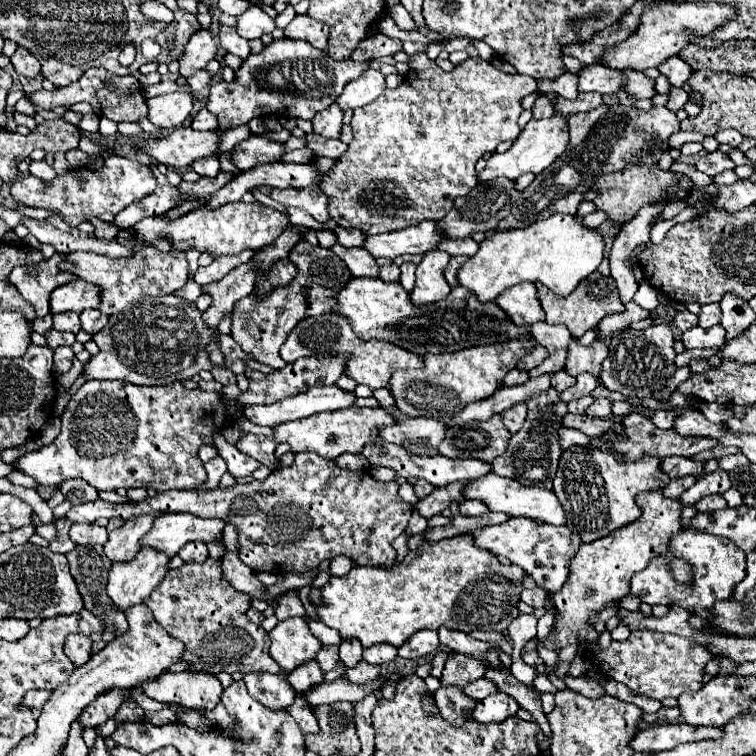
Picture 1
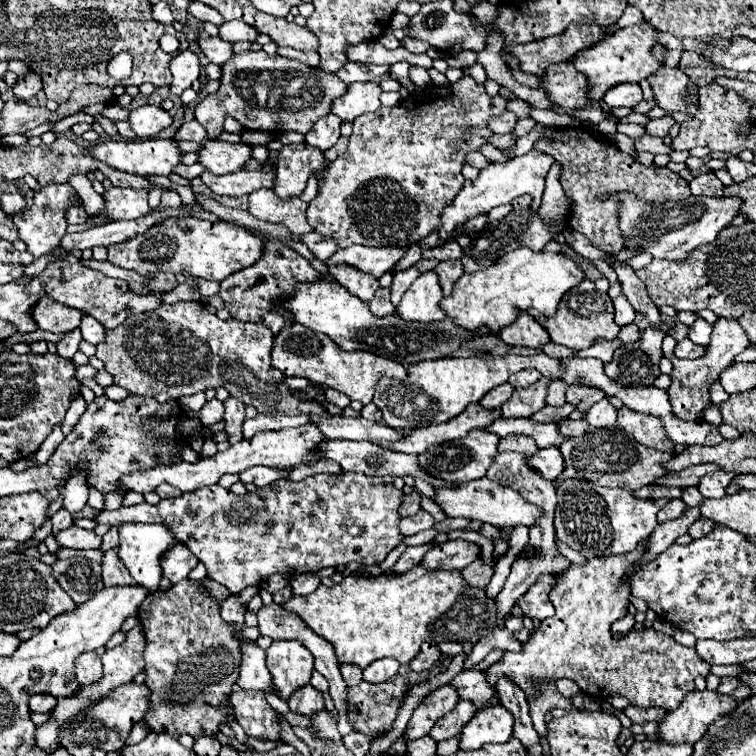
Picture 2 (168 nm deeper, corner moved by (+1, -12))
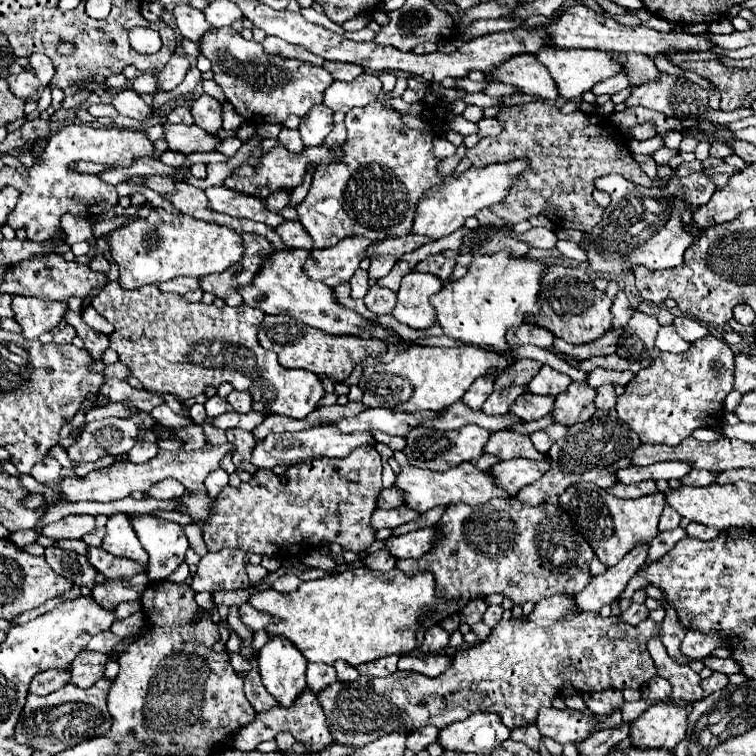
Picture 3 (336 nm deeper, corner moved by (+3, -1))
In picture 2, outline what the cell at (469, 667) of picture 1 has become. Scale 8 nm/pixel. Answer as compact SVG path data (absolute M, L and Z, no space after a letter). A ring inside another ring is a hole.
M449 684L443 686L443 688L437 688L435 692L431 692L415 708L415 712L413 712L413 716L411 716L409 724L407 724L407 730L405 730L405 742L427 736L429 730L433 728L433 724L455 708L457 700L459 700L459 696L457 696L455 688L449 686Z

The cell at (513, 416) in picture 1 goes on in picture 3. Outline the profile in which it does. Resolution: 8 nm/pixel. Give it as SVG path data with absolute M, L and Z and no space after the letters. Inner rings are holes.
M497 431L491 433L485 453L493 453L499 459L511 459L511 457L527 457L527 459L539 459L543 457L535 447L531 445L529 435L517 433L517 431Z

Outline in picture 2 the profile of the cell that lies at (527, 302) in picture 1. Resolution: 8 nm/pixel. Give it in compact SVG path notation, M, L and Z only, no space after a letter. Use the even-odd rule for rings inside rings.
M521 312L519 318L499 332L499 338L509 346L529 346L541 348L549 342L549 334L541 324L537 324L527 312Z

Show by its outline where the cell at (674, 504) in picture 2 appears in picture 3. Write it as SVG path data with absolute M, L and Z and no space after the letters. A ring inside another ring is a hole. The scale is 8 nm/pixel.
M665 505L663 513L661 513L661 521L659 521L659 531L671 531L679 525L679 521L681 521L679 513L675 509L671 509L669 505Z

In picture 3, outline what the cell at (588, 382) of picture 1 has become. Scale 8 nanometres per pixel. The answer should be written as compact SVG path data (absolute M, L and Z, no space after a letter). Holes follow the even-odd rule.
M527 393L527 395L519 397L519 401L515 401L515 405L511 407L511 413L521 417L523 421L533 421L533 419L539 419L539 417L551 413L553 405L555 405L555 397L551 397L551 395Z

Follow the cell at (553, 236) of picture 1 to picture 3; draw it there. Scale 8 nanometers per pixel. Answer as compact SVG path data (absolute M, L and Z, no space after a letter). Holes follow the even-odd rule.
M503 249L489 257L479 257L469 265L461 279L445 283L443 289L431 297L431 305L437 311L437 321L447 337L475 343L483 349L491 347L495 351L503 351L507 361L513 363L509 345L505 343L505 329L519 325L525 313L539 313L541 273L547 273L547 269L549 265L539 259L513 257L511 249Z

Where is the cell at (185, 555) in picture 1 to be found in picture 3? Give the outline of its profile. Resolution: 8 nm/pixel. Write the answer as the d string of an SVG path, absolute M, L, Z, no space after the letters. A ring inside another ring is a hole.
M129 515L141 545L149 555L149 579L163 581L167 579L183 561L189 549L189 541L179 523L165 521L153 515Z

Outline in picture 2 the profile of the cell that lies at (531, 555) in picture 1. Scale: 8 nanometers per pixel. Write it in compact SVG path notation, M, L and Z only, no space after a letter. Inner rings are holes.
M447 540L445 544L433 546L419 562L425 570L461 570L469 566L481 554L477 544L467 540Z

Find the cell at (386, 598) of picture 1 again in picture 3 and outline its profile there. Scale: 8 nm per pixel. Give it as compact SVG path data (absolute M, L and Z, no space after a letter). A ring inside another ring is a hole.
M359 567L355 571L347 569L337 575L321 577L315 581L303 581L299 589L293 593L279 593L275 589L257 593L251 597L249 603L255 609L279 619L277 625L267 627L269 637L287 637L295 643L295 647L299 647L307 661L321 661L327 665L333 665L337 659L343 659L349 665L361 665L389 653L409 655L417 647L417 631L427 631L429 627L439 625L445 619L445 615L451 617L461 613L459 599L447 599L445 595L437 595L435 577L431 571L417 571L409 577L397 567L393 567L387 573L373 571L369 567Z

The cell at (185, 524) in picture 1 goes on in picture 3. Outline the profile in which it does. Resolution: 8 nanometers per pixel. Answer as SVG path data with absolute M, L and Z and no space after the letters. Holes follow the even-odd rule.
M125 513L111 515L107 521L107 535L101 545L105 551L117 557L131 559L143 567L147 567L147 553L133 529L131 519Z

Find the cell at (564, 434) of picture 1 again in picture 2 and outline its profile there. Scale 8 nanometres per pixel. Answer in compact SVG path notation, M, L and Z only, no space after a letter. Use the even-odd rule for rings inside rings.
M541 448L535 456L529 458L529 464L545 480L555 480L563 468L563 456L559 448Z

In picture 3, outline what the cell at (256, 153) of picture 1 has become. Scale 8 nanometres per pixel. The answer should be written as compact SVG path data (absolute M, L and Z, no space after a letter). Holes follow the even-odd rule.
M165 123L165 139L169 149L191 155L197 151L215 151L221 139L213 133L203 131L197 125L171 125Z

